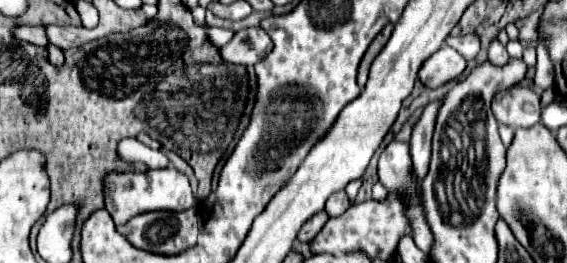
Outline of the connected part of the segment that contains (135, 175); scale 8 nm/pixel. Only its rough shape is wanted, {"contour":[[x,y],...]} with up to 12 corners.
{"contour":[[172,166],[106,176],[116,224],[152,210],[196,206],[188,178]]}

